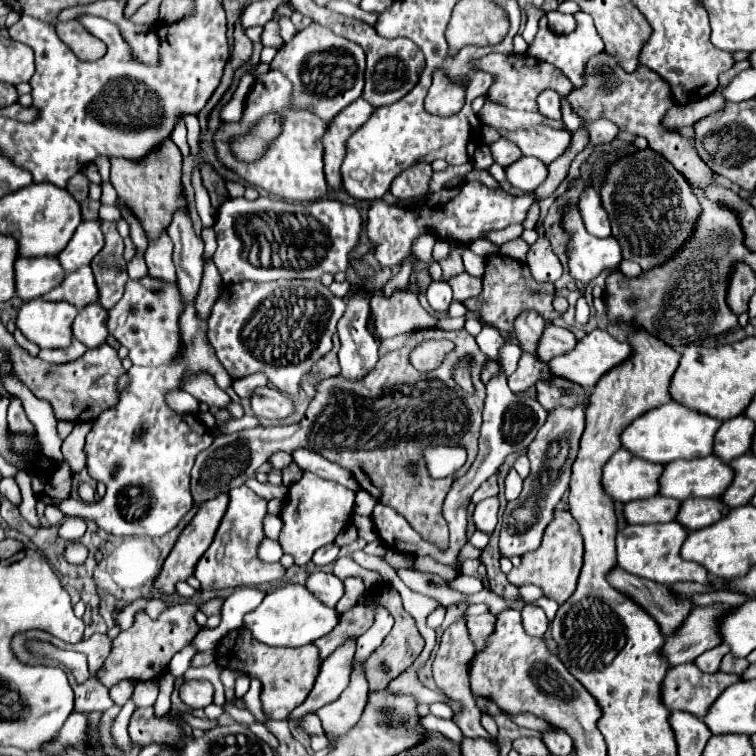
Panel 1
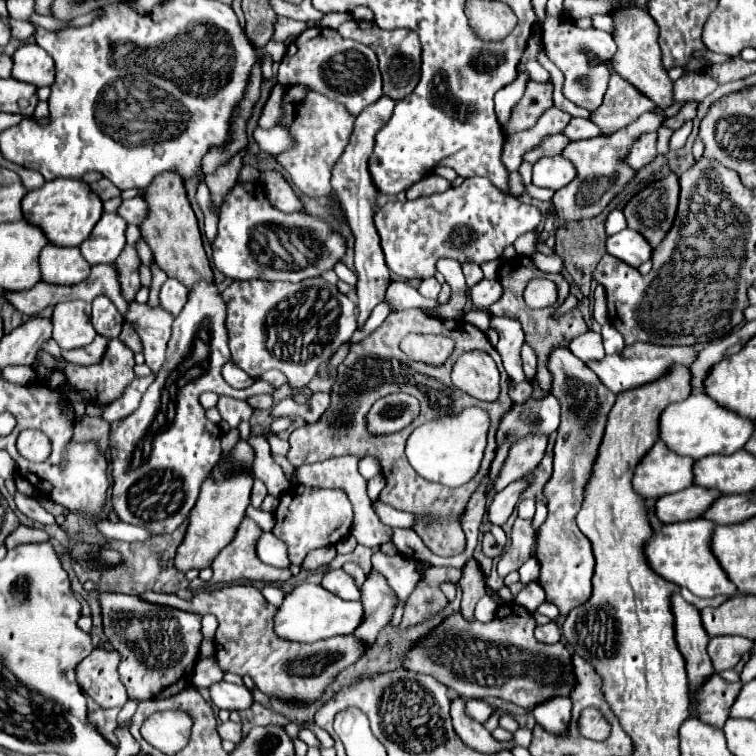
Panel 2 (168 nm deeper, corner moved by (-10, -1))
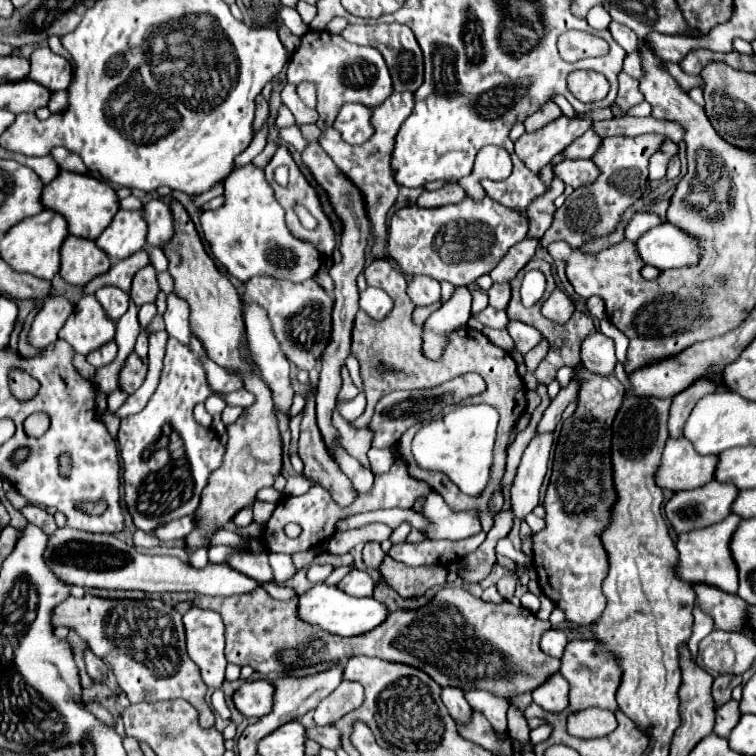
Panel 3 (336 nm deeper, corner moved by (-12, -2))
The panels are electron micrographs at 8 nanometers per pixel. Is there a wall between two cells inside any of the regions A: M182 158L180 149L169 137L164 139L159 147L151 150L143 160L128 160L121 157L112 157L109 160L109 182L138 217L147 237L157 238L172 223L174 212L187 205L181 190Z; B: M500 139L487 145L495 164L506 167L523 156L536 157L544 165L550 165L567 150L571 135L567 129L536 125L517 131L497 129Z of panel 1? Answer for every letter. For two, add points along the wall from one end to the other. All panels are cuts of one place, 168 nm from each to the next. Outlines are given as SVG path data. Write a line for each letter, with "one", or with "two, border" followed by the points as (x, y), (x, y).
A: one
B: two, border (501, 137), (508, 138), (523, 155)

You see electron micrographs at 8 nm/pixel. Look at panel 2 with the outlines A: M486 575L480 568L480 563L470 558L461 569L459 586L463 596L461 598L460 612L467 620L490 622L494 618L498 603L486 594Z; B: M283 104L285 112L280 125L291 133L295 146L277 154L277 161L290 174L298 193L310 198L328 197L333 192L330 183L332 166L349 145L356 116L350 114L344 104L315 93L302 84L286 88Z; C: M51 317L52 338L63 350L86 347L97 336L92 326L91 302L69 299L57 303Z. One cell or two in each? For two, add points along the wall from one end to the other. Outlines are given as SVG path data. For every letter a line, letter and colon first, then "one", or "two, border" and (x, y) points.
A: two, border (486, 595), (484, 594), (474, 606), (473, 617), (475, 619)
B: one
C: one

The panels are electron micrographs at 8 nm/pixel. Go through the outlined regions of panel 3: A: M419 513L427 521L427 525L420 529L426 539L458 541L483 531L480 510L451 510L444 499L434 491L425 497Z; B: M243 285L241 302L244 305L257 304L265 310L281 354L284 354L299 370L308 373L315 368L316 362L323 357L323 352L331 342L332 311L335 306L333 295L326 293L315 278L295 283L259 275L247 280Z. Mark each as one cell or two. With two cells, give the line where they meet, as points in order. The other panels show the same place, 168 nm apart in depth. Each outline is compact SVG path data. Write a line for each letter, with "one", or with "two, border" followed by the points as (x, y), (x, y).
A: one
B: one

